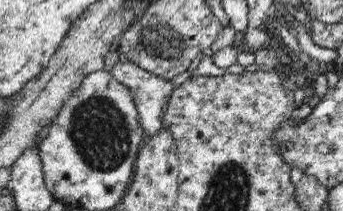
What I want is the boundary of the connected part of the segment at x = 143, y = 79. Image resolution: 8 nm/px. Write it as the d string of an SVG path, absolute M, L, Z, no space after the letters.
M112 43L109 51L105 56L104 70L109 72L114 80L118 81L128 88L135 100L136 110L138 111L138 118L144 135L152 137L156 135L163 127L163 114L167 104L169 103L174 86L170 81L154 75L140 66L123 59L121 49L118 43Z

